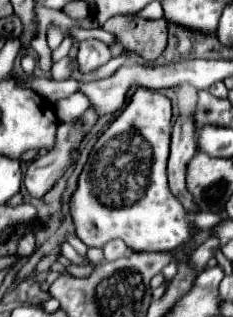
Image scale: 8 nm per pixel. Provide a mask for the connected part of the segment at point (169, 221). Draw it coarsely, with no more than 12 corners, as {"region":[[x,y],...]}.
{"region":[[137,87],[69,201],[87,247],[171,251],[171,101]]}

